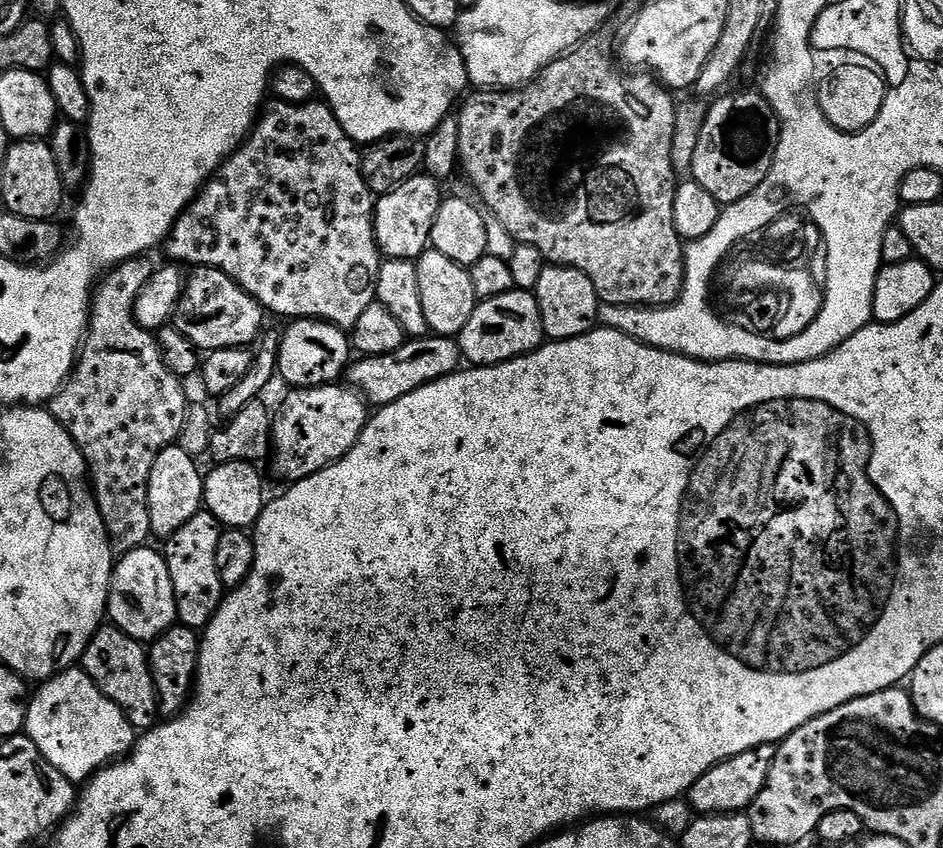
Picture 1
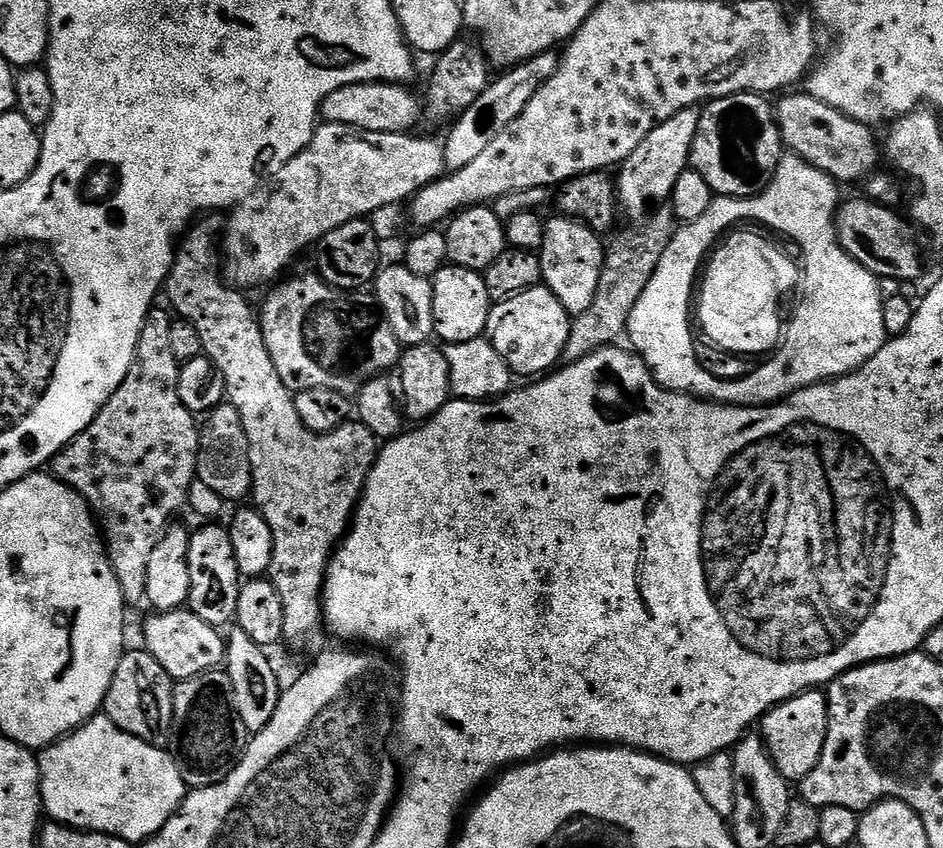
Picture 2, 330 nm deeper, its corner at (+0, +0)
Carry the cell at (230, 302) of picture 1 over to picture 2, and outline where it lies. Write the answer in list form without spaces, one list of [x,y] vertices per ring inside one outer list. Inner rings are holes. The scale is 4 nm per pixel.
[[[318,274],[311,275],[301,280],[288,280],[285,284],[277,283],[271,289],[273,292],[265,298],[264,305],[259,305],[258,315],[266,350],[270,350],[270,358],[274,358],[278,378],[286,382],[293,394],[306,390],[334,390],[343,396],[355,397],[366,382],[391,373],[402,355],[400,339],[394,334],[375,295],[364,290],[340,292],[331,288]]]

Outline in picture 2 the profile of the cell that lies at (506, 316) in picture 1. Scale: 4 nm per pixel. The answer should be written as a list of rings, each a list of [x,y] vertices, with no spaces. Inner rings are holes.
[[[537,286],[509,300],[493,303],[488,312],[486,339],[506,358],[517,377],[536,378],[551,373],[561,363],[571,326],[572,320],[562,302],[554,298],[550,289]]]

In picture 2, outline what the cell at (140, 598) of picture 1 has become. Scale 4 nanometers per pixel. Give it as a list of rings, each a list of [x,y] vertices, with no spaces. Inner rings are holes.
[[[187,610],[174,612],[153,611],[144,624],[143,647],[166,670],[173,681],[194,678],[203,672],[215,672],[225,663],[226,640],[212,625],[202,622],[198,614]]]

